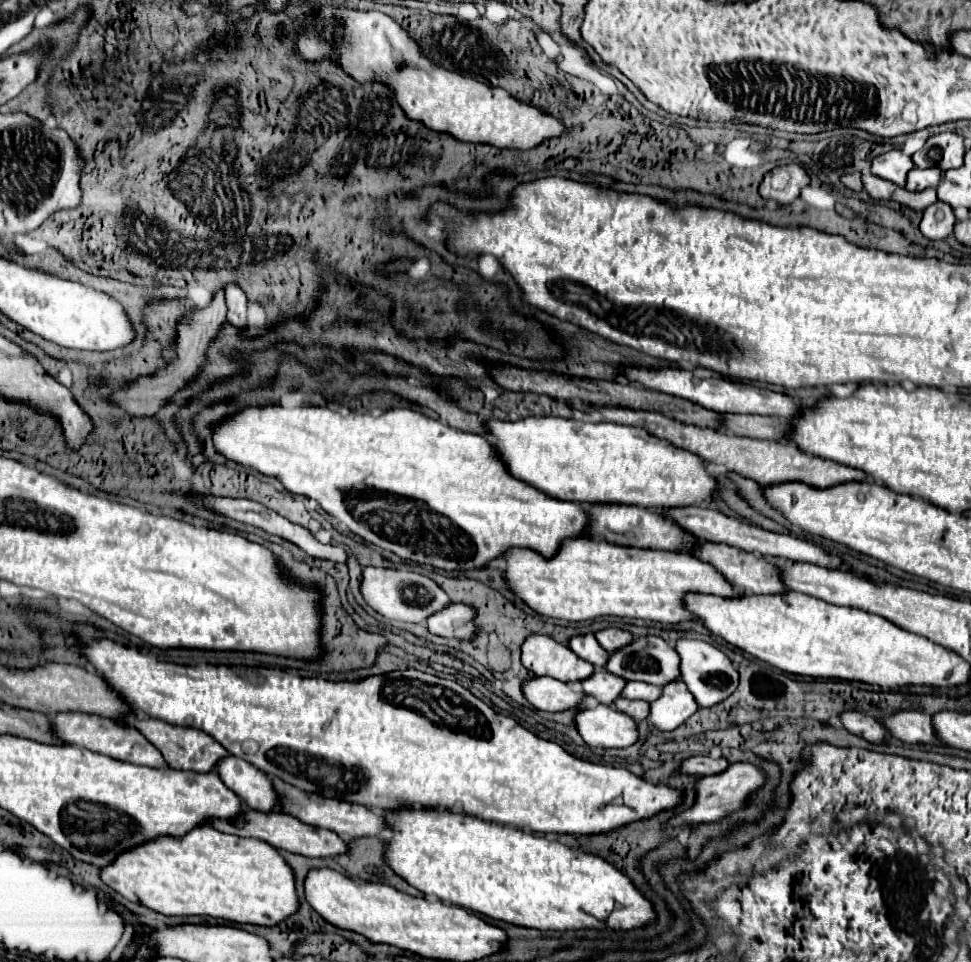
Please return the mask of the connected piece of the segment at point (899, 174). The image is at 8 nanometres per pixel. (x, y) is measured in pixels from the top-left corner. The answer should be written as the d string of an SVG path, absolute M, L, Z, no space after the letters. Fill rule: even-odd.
M890 150L872 160L872 174L886 178L898 186L906 184L906 176L912 168L914 168L912 158L900 150Z

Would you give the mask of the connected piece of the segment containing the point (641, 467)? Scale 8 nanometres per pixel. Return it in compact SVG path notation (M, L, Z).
M526 416L522 420L488 420L484 424L486 434L496 438L494 450L502 458L502 464L508 472L554 496L560 500L572 502L618 502L618 504L636 504L650 510L658 508L674 508L674 506L690 506L706 502L716 492L716 480L702 468L702 458L690 454L686 450L674 448L666 440L658 440L636 426L622 426L614 422L582 422L572 418L556 418L556 416Z

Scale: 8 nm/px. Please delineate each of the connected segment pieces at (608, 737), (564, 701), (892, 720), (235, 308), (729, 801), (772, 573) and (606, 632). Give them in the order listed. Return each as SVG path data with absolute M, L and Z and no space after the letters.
M604 704L576 710L574 726L592 748L626 748L638 740L636 722Z
M532 676L522 680L524 698L538 710L560 712L582 708L582 692L568 688L566 682L554 680L550 676Z
M920 710L894 712L888 718L884 718L882 724L894 738L908 742L908 744L918 744L918 742L934 744L934 742L938 742L934 738L930 716Z
M236 282L226 286L226 306L228 306L226 318L234 326L246 326L246 302L248 302L248 298Z
M740 762L740 764L730 764L724 772L720 774L712 774L712 776L702 776L696 780L696 798L694 804L686 810L682 810L680 814L672 816L668 820L668 826L682 826L682 824L696 824L696 822L714 822L724 818L726 814L730 814L732 810L738 810L746 798L758 790L764 782L764 774L760 768L756 768L754 764L748 762Z
M702 538L694 540L694 546L690 548L690 554L694 554L698 560L714 566L726 580L732 582L732 586L736 590L742 592L750 592L750 594L778 594L778 592L788 592L788 588L780 582L778 578L778 568L774 564L770 564L768 560L764 560L762 556L754 556L750 552L744 552L740 548L728 546L728 544L716 544L716 542L708 542Z
M604 628L604 630L598 630L594 636L602 644L602 648L606 648L608 652L612 652L614 648L620 648L622 644L632 640L632 634L626 630L620 630L620 628Z

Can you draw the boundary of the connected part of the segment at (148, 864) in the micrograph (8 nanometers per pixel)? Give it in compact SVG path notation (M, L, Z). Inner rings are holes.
M208 824L194 826L184 836L158 836L158 838L154 838L150 842L144 842L140 846L128 848L126 852L120 852L110 864L106 864L106 866L100 868L100 880L104 884L108 884L110 888L114 888L124 898L128 898L130 902L138 902L138 904L142 904L146 908L152 908L152 910L156 910L160 914L166 914L166 916L212 916L212 918L222 918L222 920L230 920L230 922L240 922L240 924L248 922L248 924L274 926L274 924L282 922L286 916L290 916L290 914L294 914L298 910L298 898L296 898L292 868L284 862L284 858L276 852L276 848L272 848L268 842L262 842L262 840L256 840L256 838L242 838L242 836L218 832L218 830L210 828Z

